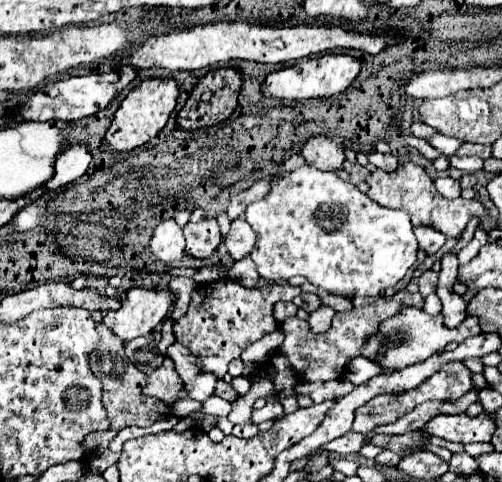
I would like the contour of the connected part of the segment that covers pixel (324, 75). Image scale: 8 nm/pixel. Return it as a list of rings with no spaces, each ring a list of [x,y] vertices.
[[[322,55],[316,59],[306,59],[298,65],[284,67],[280,71],[272,71],[260,85],[260,93],[264,97],[274,97],[280,101],[306,101],[318,97],[332,97],[344,93],[350,83],[360,73],[360,61],[350,55]]]

